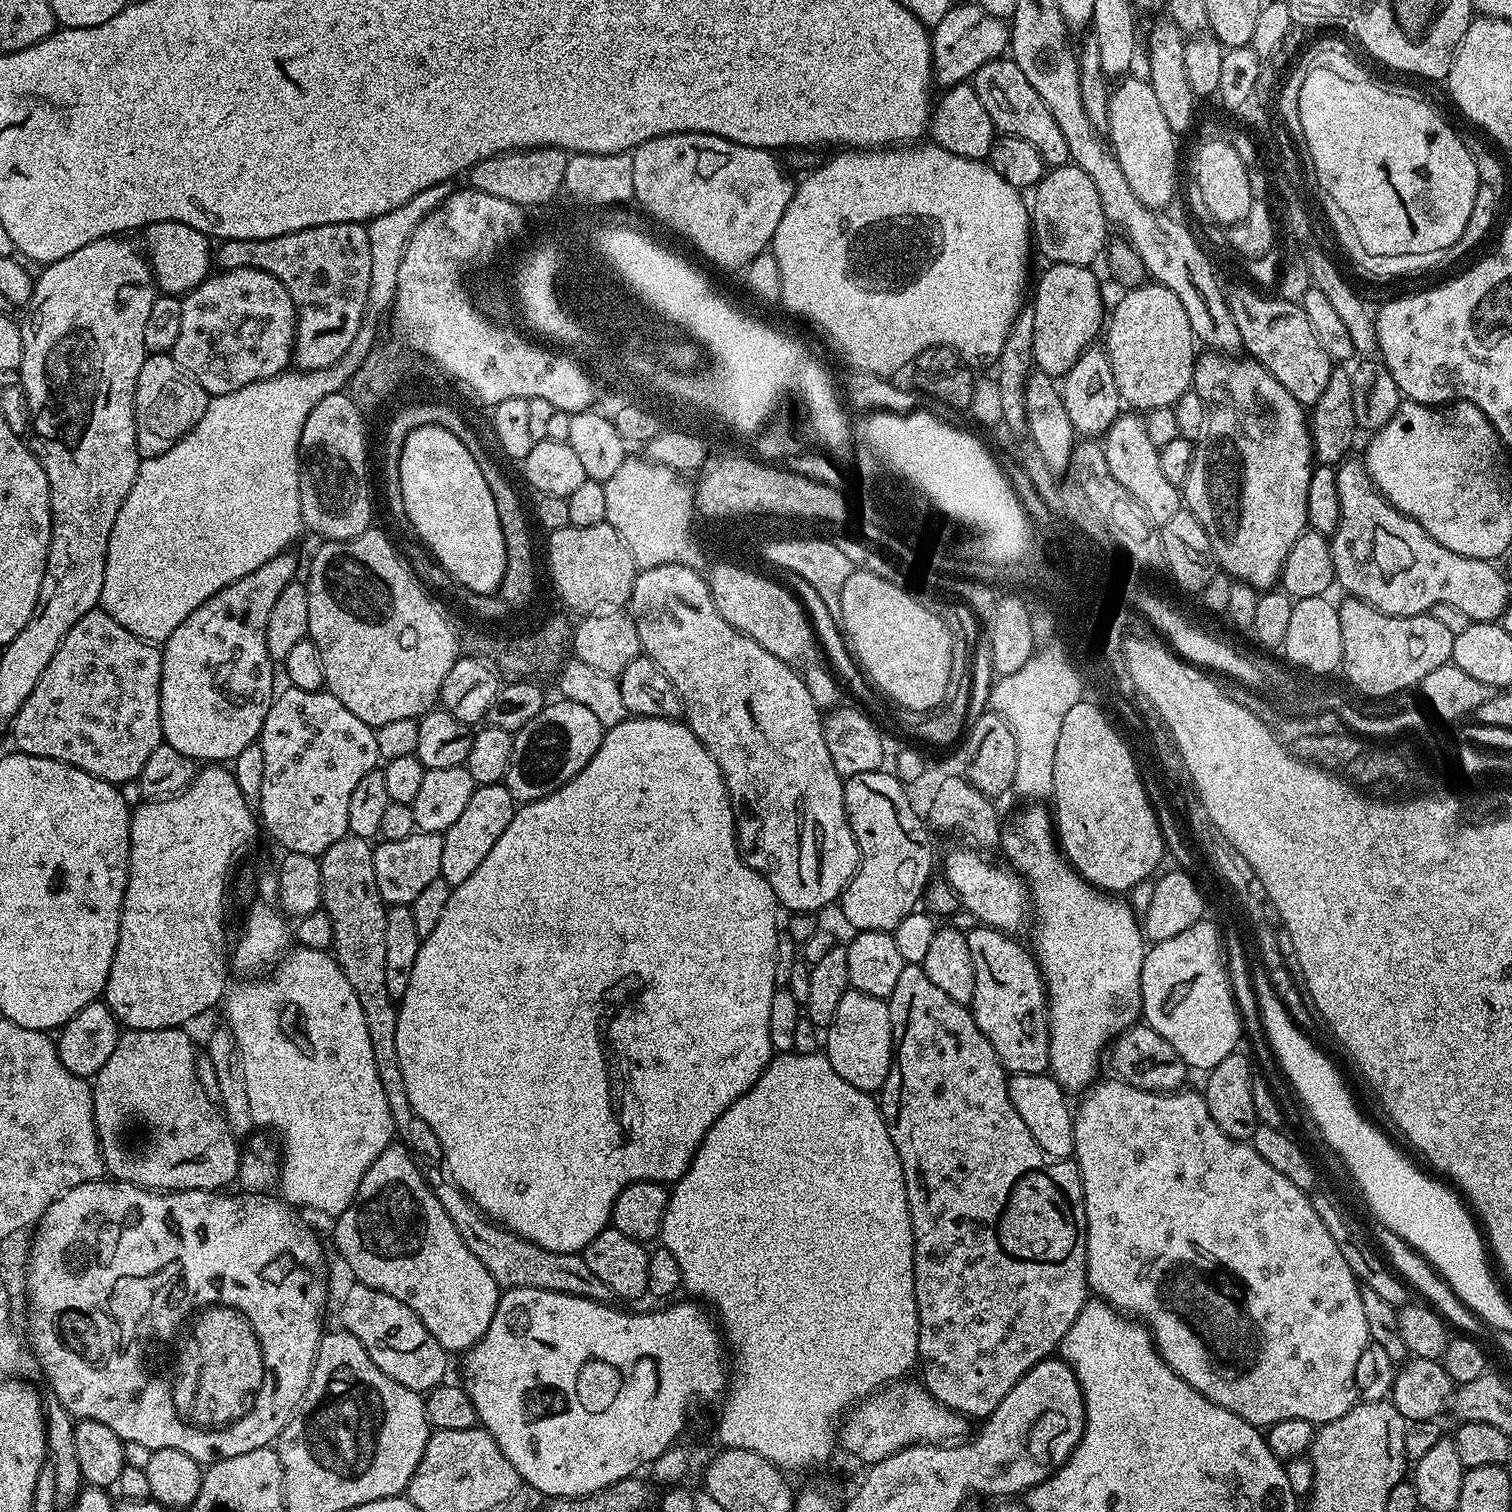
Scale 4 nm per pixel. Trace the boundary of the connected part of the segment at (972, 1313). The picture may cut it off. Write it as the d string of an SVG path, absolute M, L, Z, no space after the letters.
M905 964L887 1001L892 1027L892 1065L884 1087L878 1093L878 1103L890 1142L894 1142L894 1150L898 1150L906 1182L918 1310L918 1368L924 1371L924 1387L942 1402L942 1406L953 1408L961 1416L987 1418L1035 1364L1049 1359L1059 1349L1066 1330L1074 1326L1074 1318L1078 1318L1089 1299L1084 1184L1080 1181L1079 1167L1071 1159L1046 1154L1046 1150L1034 1142L1034 1134L1030 1134L1026 1122L1018 1118L1018 1110L1014 1110L1014 1102L1010 1102L1006 1069L965 1005L954 1002L950 994L938 990L919 964Z

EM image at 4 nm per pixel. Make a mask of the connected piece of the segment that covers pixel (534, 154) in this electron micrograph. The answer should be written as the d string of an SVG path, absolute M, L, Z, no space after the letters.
M526 148L515 152L501 152L500 155L486 158L468 169L466 179L468 179L467 183L479 192L494 194L494 198L506 198L520 208L531 210L531 208L538 207L539 204L548 204L556 195L561 195L568 158L569 153L562 148Z

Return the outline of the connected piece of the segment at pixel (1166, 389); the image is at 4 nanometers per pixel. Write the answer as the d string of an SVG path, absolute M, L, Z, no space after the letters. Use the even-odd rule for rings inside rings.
M1145 282L1125 292L1128 293L1117 302L1116 309L1111 309L1106 324L1106 351L1120 399L1125 405L1133 404L1143 410L1171 408L1192 388L1198 344L1192 335L1190 318L1186 318L1178 294L1161 284Z

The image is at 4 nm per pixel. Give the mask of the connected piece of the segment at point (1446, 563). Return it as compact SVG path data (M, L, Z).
M1348 458L1336 468L1336 485L1338 486L1338 496L1340 498L1340 525L1336 528L1334 535L1331 537L1332 557L1334 558L1334 566L1336 567L1336 580L1345 588L1345 593L1351 594L1353 597L1365 600L1368 604L1373 604L1379 612L1385 612L1391 616L1418 616L1427 613L1435 604L1449 604L1450 606L1458 606L1458 610L1470 614L1470 618L1474 622L1496 622L1503 617L1506 607L1510 604L1508 599L1508 584L1500 577L1500 572L1495 567L1495 563L1486 560L1475 560L1474 558L1466 558L1462 554L1454 554L1454 550L1446 550L1446 546L1440 543L1428 533L1425 528L1417 522L1411 520L1403 512L1398 511L1393 504L1380 492L1376 487L1376 483L1372 481L1368 475L1368 469L1363 463L1360 464L1353 458Z

